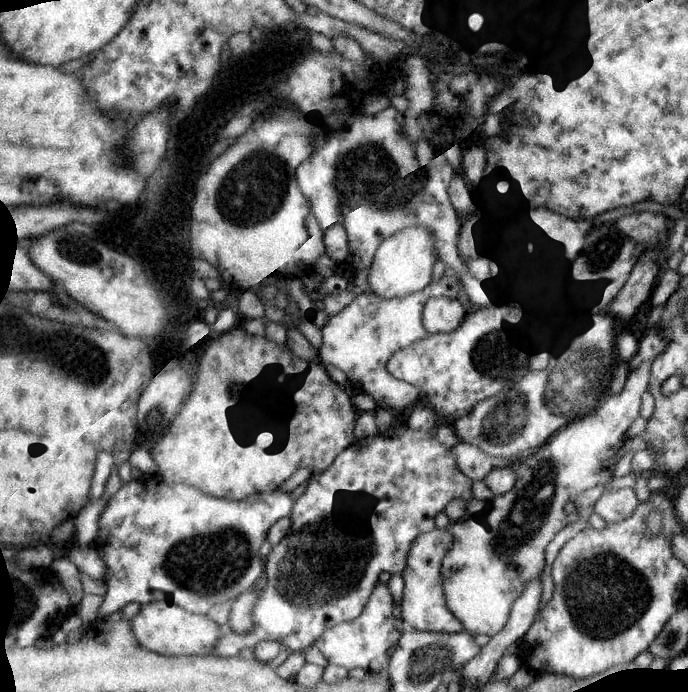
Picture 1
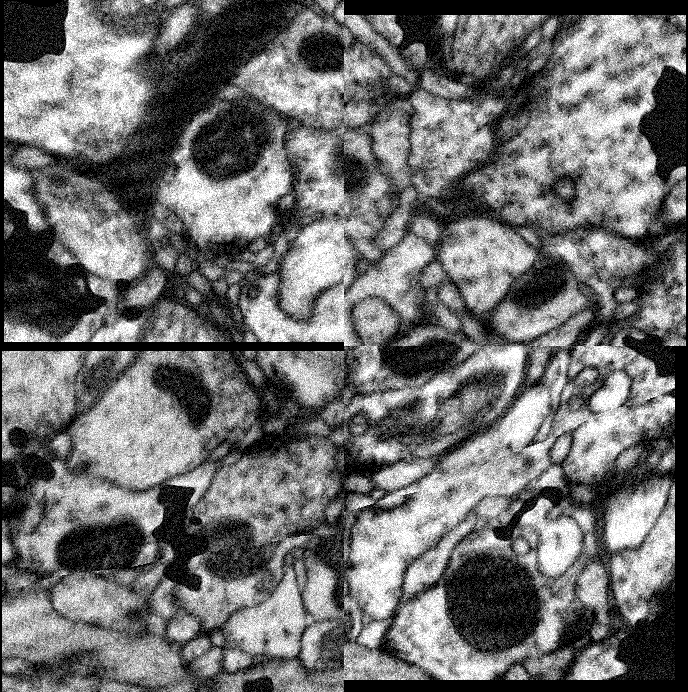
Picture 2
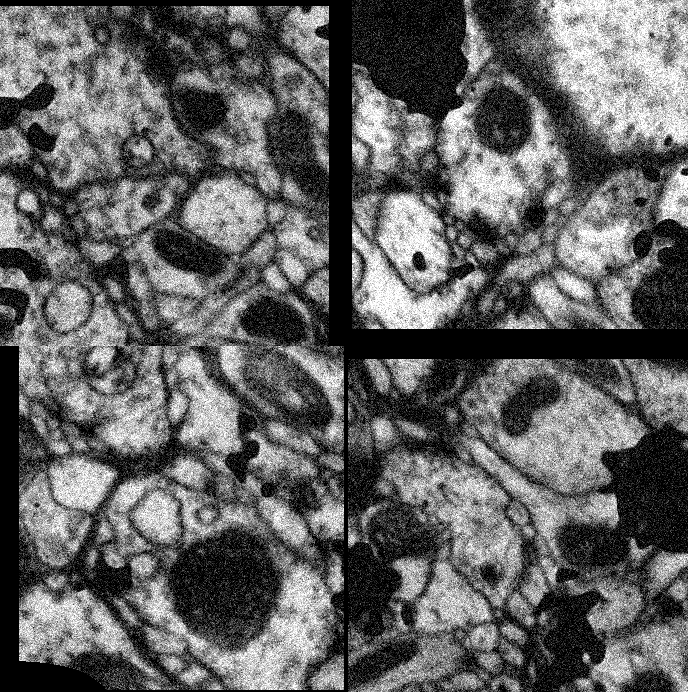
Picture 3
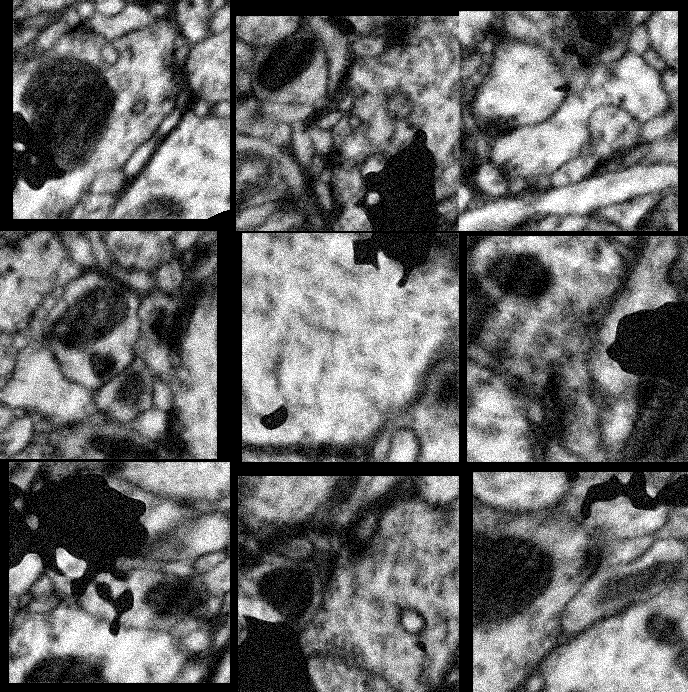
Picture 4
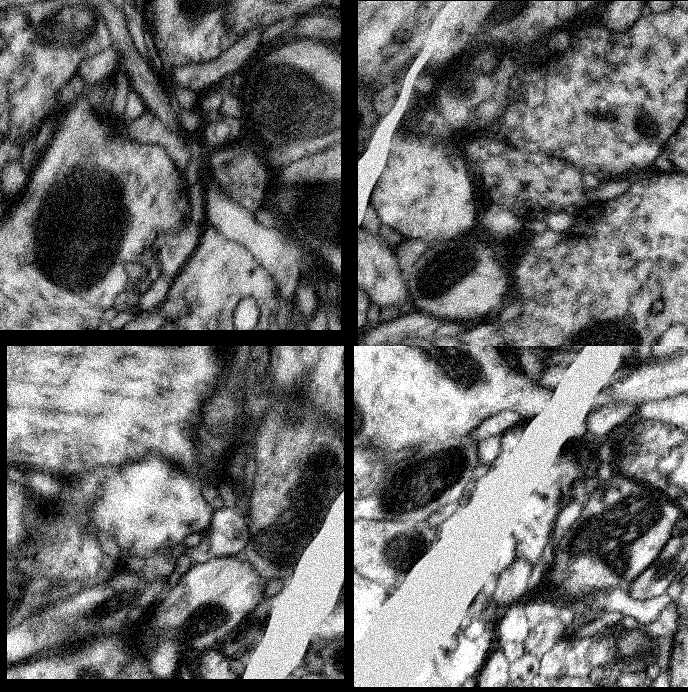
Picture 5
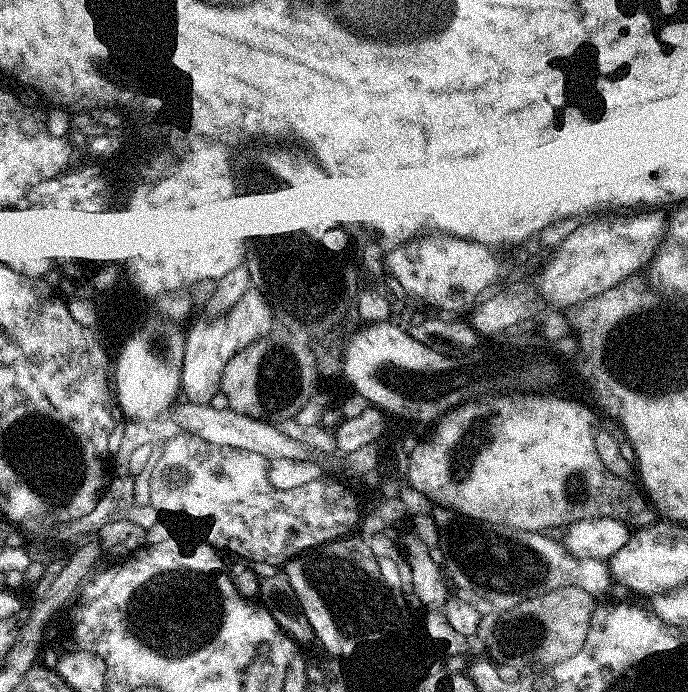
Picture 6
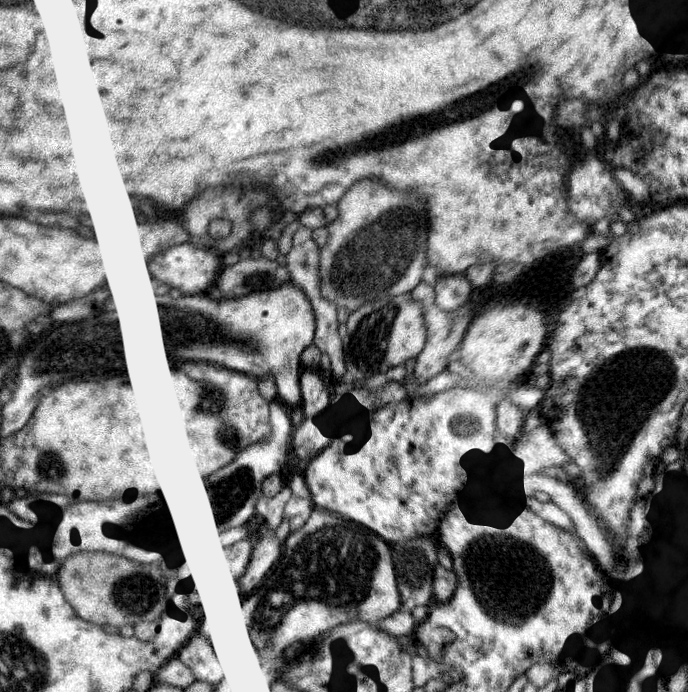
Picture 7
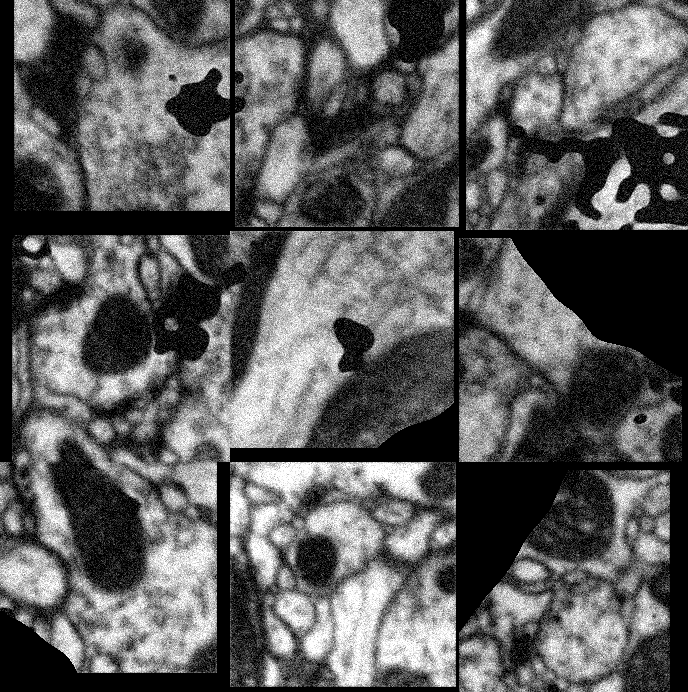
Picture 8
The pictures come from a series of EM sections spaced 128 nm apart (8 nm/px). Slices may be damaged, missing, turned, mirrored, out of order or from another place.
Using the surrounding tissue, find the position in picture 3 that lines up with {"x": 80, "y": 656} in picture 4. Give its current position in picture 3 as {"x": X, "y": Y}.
{"x": 636, "y": 662}

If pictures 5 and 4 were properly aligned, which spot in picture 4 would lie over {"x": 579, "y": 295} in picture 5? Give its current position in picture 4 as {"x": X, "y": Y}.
{"x": 382, "y": 101}

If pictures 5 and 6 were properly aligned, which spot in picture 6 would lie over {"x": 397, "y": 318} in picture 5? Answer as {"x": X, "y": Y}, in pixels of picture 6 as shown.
{"x": 194, "y": 397}

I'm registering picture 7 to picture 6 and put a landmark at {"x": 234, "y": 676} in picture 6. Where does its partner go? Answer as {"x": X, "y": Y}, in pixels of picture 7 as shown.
{"x": 474, "y": 663}

